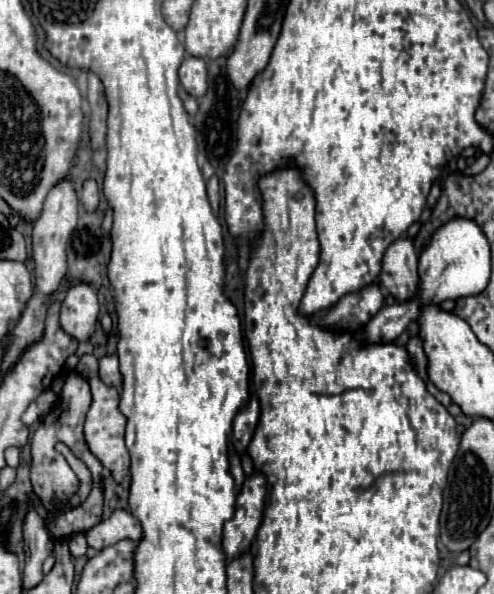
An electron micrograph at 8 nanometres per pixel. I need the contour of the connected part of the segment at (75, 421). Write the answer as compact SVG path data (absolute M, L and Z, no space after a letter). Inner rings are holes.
M71 371L63 389L61 389L61 399L57 401L57 405L41 419L39 429L33 435L33 443L31 443L31 453L33 453L33 465L31 465L31 481L33 481L33 489L37 493L37 497L43 501L45 509L51 509L53 499L57 497L59 501L67 501L69 495L73 495L79 489L79 481L75 477L75 473L71 471L71 467L61 459L61 455L55 451L57 441L63 441L65 445L71 447L71 451L83 459L87 463L87 467L93 473L93 483L95 477L101 477L101 461L89 451L85 437L83 437L83 421L85 415L91 407L91 391L89 391L89 383L83 375L79 375L77 371Z

